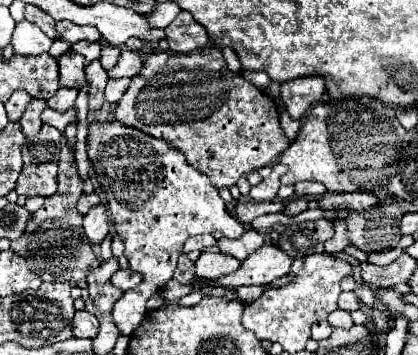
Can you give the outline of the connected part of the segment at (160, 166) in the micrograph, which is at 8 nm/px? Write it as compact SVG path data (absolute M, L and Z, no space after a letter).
M118 120L88 124L88 158L102 184L102 198L108 202L110 214L114 218L114 230L126 244L124 256L128 258L130 268L144 276L138 288L126 290L124 296L114 304L114 324L122 336L130 336L140 326L140 322L148 312L146 310L148 298L156 294L160 284L172 278L178 256L182 254L182 246L190 236L204 232L212 234L218 230L226 238L238 238L244 234L246 226L238 218L228 214L224 200L218 196L218 190L210 184L210 180L206 180L206 176L202 176L202 172L190 168L182 152L172 148L168 142L158 138L154 140L152 136L136 128L128 128Z

